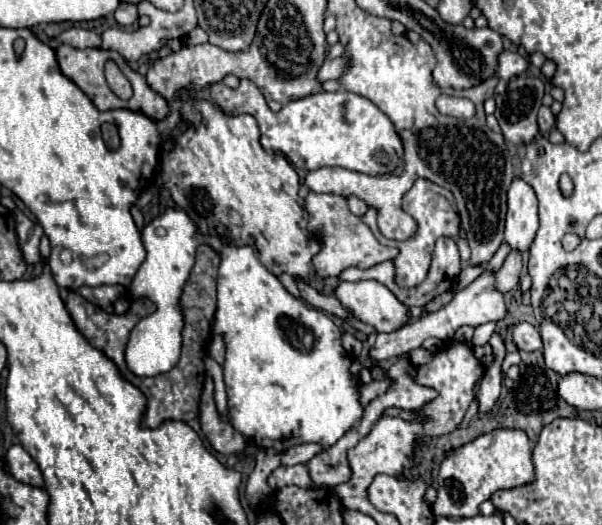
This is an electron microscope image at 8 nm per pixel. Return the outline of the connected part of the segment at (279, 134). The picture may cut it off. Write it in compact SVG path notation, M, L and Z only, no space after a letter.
M241 80L237 88L215 82L211 84L211 98L225 112L247 112L255 116L261 128L261 144L267 146L265 150L283 152L295 168L317 170L323 166L341 166L371 176L401 170L401 138L391 120L373 102L359 94L321 90L319 94L289 102L277 114L269 110L261 90L251 80Z

